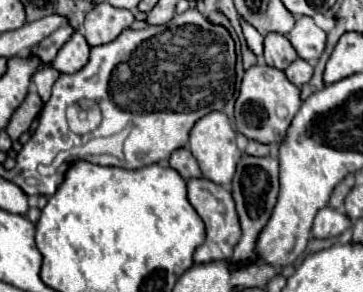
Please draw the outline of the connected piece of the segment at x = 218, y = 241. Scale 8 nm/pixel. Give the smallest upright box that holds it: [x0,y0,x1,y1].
[188,178,240,262]

